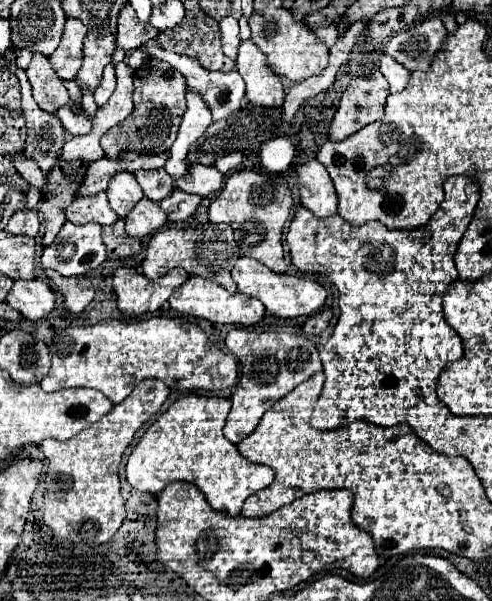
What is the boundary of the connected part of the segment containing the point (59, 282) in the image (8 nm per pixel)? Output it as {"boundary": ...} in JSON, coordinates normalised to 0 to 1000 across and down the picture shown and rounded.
{"boundary":[[[96,448],[91,454],[108,468],[108,474],[128,488],[132,511],[144,521],[165,521],[189,501],[193,484],[177,461],[128,461],[108,448]]]}

